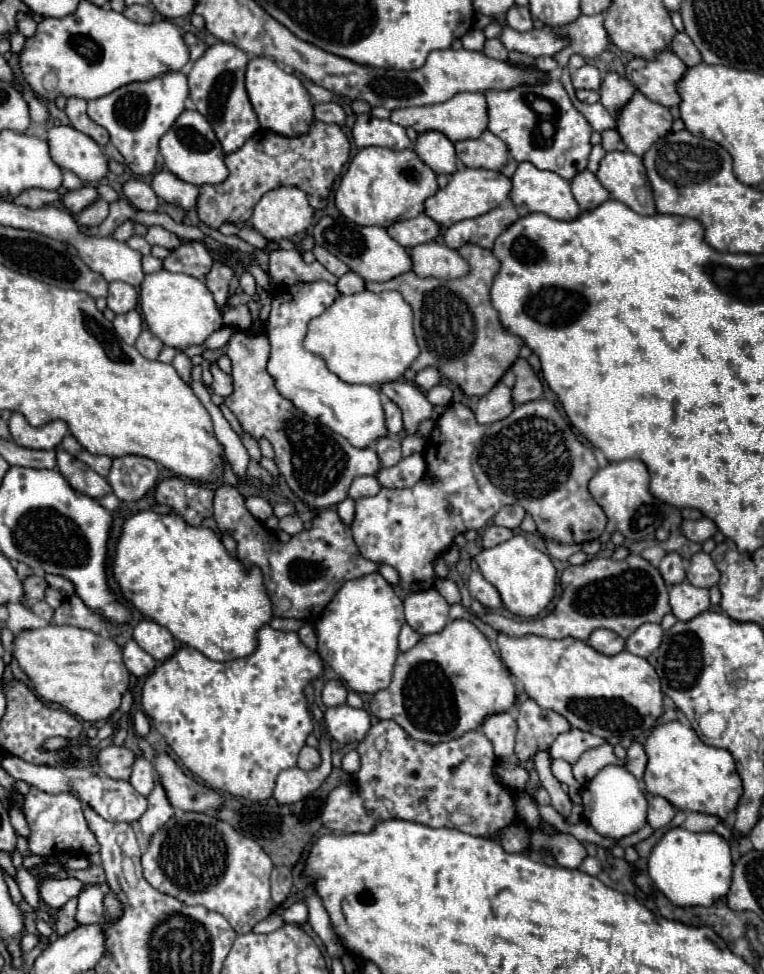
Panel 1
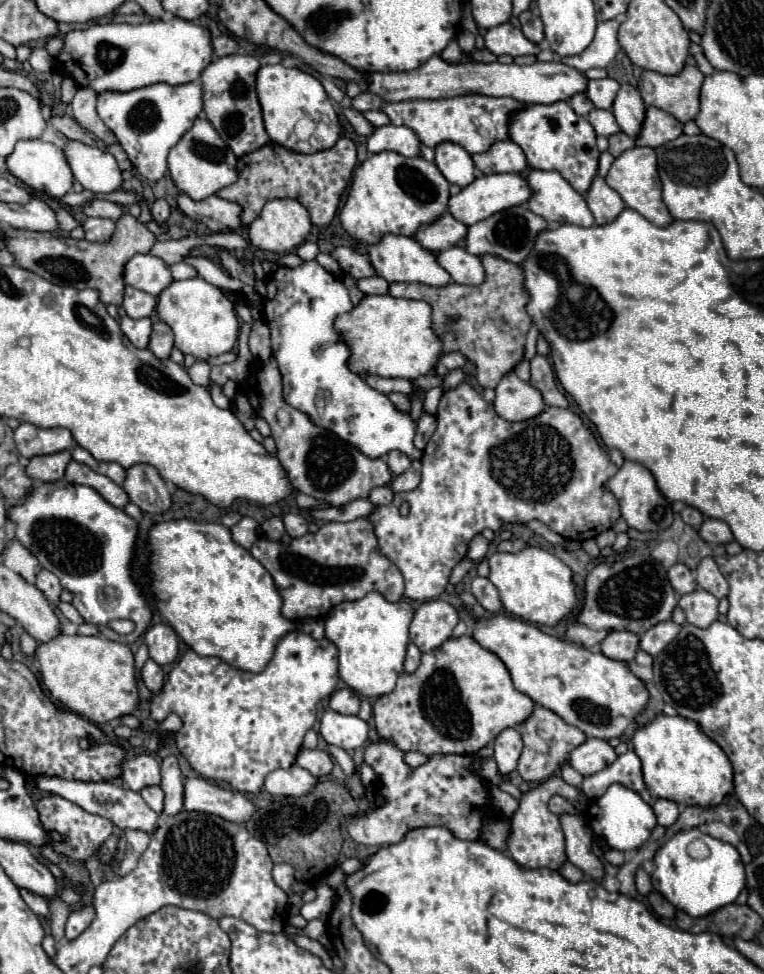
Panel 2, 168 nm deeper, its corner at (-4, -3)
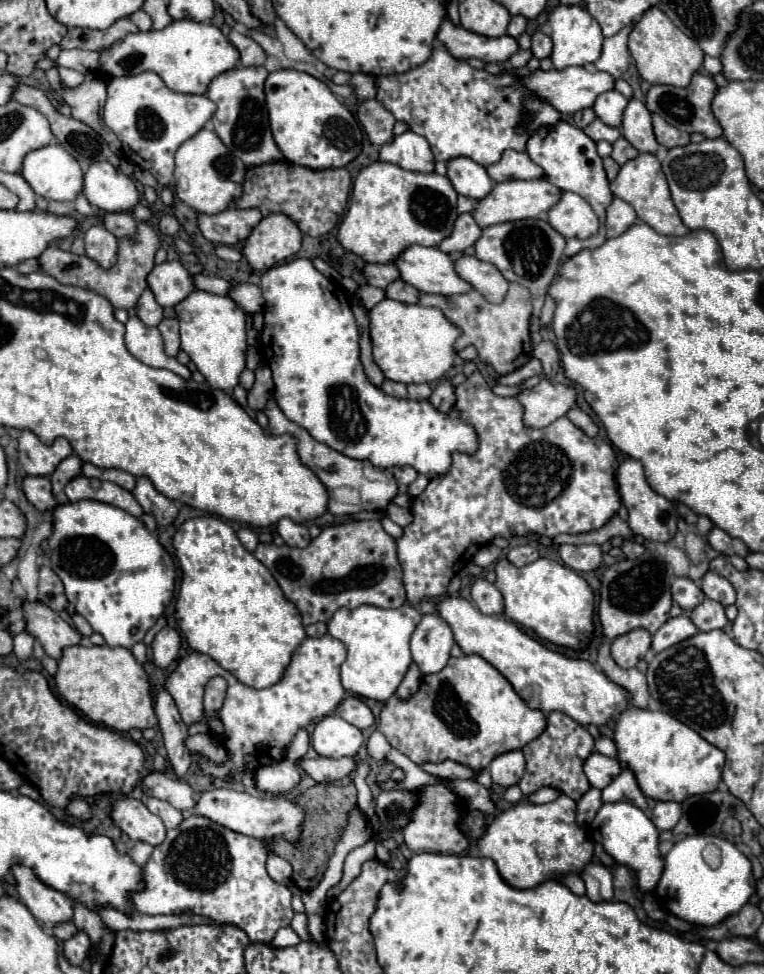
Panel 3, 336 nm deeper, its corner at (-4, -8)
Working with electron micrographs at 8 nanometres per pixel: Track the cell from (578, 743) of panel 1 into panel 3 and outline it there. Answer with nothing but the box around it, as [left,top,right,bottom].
[585,751,621,789]

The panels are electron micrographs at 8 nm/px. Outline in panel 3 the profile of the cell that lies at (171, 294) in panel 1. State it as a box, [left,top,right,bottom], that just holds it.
[175,291,247,391]

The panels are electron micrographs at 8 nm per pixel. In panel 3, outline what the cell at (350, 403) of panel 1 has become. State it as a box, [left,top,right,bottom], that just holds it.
[261,259,477,477]

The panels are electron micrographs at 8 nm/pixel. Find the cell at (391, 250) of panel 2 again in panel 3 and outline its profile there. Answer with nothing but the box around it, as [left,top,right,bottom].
[395,245,473,297]

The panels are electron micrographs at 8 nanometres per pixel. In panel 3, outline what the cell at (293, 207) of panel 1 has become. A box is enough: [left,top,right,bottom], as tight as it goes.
[243,213,301,271]

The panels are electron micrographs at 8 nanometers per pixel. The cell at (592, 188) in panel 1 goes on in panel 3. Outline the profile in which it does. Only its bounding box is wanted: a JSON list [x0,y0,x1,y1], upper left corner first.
[607,197,637,237]

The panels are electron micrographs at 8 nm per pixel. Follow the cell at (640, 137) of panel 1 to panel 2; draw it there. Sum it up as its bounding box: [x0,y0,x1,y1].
[635,106,683,148]

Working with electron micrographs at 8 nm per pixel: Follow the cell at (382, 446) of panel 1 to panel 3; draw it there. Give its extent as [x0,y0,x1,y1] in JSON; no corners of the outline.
[391,467,417,485]

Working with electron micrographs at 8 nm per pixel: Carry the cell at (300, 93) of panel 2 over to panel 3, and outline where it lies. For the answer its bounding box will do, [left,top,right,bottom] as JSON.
[265,69,361,169]

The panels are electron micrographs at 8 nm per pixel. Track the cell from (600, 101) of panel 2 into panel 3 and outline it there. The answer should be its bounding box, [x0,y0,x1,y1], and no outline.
[593,91,629,127]

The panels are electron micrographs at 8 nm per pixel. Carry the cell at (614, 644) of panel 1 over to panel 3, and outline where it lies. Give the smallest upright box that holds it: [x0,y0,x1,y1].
[611,629,651,667]

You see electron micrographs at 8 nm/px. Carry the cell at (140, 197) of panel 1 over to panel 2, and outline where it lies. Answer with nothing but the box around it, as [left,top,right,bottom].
[151,198,169,224]

